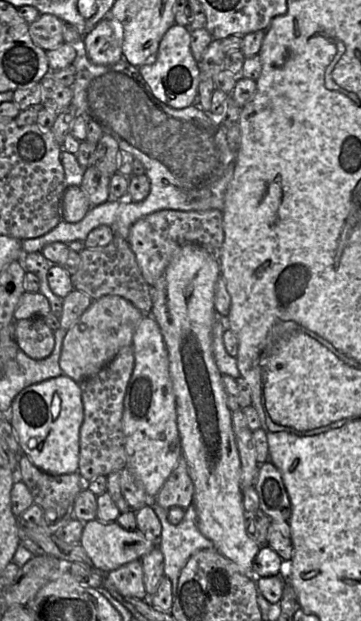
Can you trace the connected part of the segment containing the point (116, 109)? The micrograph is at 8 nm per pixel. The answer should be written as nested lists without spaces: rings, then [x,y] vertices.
[[[83,39],[81,42],[78,42],[76,46],[76,57],[72,65],[75,67],[76,74],[75,74],[75,79],[72,85],[70,86],[72,90],[71,105],[75,107],[76,114],[81,115],[84,118],[86,122],[86,130],[87,130],[87,121],[93,120],[97,122],[104,133],[111,135],[117,141],[120,149],[124,149],[130,152],[134,156],[134,158],[139,159],[143,163],[145,167],[145,175],[147,175],[150,180],[150,192],[148,196],[140,202],[129,201],[128,198],[120,198],[118,200],[109,199],[102,204],[91,207],[91,209],[87,212],[87,214],[79,222],[76,222],[76,223],[69,223],[65,220],[61,220],[53,229],[51,229],[46,234],[37,238],[22,240],[21,245],[22,245],[24,254],[32,253],[32,252],[41,252],[44,246],[52,242],[63,242],[67,244],[76,240],[84,242],[88,234],[94,228],[100,225],[109,226],[114,232],[115,236],[118,236],[127,240],[129,232],[130,232],[130,228],[137,220],[159,210],[170,209],[170,210],[180,210],[180,211],[206,211],[206,210],[211,210],[211,209],[217,209],[217,210],[223,211],[226,189],[234,174],[236,154],[230,149],[227,142],[227,136],[226,136],[227,129],[225,129],[219,124],[218,118],[212,117],[209,113],[204,112],[202,109],[199,109],[193,105],[187,108],[183,108],[183,109],[174,109],[163,104],[152,94],[149,86],[147,85],[147,83],[145,82],[145,80],[143,79],[143,77],[141,76],[139,72],[139,67],[130,64],[123,57],[117,63],[111,64],[111,65],[93,64],[86,55],[85,48],[83,46]]]

